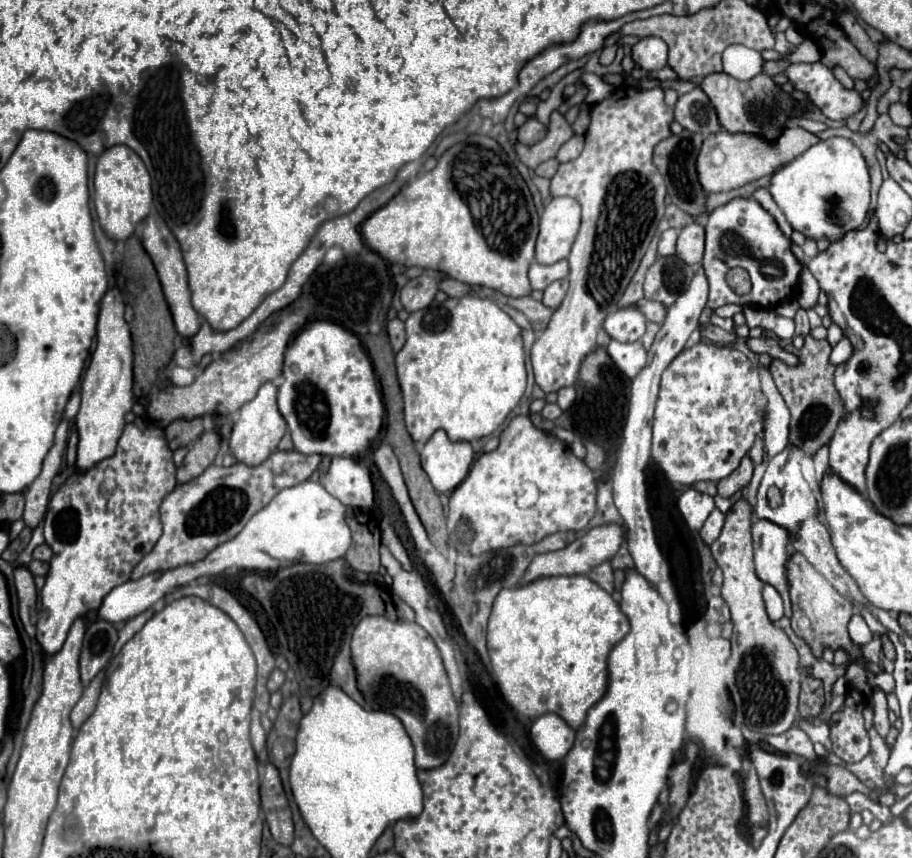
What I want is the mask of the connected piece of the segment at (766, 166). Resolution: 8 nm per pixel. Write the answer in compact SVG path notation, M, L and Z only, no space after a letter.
M788 126L782 130L782 134L776 140L766 140L758 134L744 134L744 132L726 132L722 130L720 134L710 134L702 150L698 154L698 174L700 174L700 184L704 186L706 192L726 192L740 188L748 182L754 182L758 178L770 176L774 170L780 166L792 162L798 158L802 152L806 152L810 146L818 144L820 138L800 126Z

